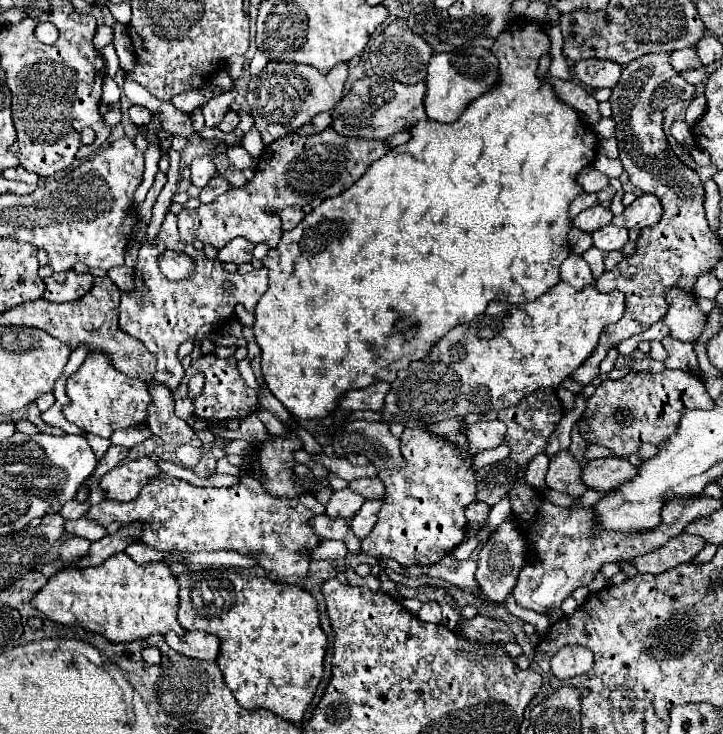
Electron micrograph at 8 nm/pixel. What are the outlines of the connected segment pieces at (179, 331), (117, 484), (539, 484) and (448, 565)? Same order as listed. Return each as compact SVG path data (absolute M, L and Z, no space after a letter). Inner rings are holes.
M168 211L160 227L160 233L156 235L156 243L142 243L138 251L138 261L134 267L134 281L136 281L136 287L128 293L122 293L122 301L118 307L120 309L118 327L126 335L142 341L146 349L158 357L158 369L152 381L174 389L180 383L180 361L176 357L178 347L184 341L194 339L196 331L204 325L208 325L212 331L220 331L230 321L234 321L236 303L242 303L244 309L252 313L258 305L258 299L268 289L268 269L266 267L254 269L248 275L228 273L220 259L210 259L204 255L202 249L194 249L194 245L180 241L180 235L176 229L176 215ZM164 249L176 249L176 251L188 253L196 261L196 273L188 281L180 281L180 283L164 281L156 265L156 259ZM224 281L232 281L236 285L236 291L230 295L222 293Z
M140 457L136 461L126 461L120 467L114 467L108 471L100 487L106 491L106 499L118 499L118 501L132 501L138 497L140 489L152 479L162 475L158 463L150 457Z
M544 454L536 455L536 459L532 459L532 463L528 464L525 473L526 482L534 485L535 489L546 489L545 476L549 467L549 458Z
M446 555L444 559L438 561L438 564L428 566L418 564L408 569L410 579L421 576L448 579L458 589L462 589L466 593L480 595L482 589L480 589L478 581L474 579L474 573L476 573L476 559L474 557L470 557L466 561L458 561L454 555Z

